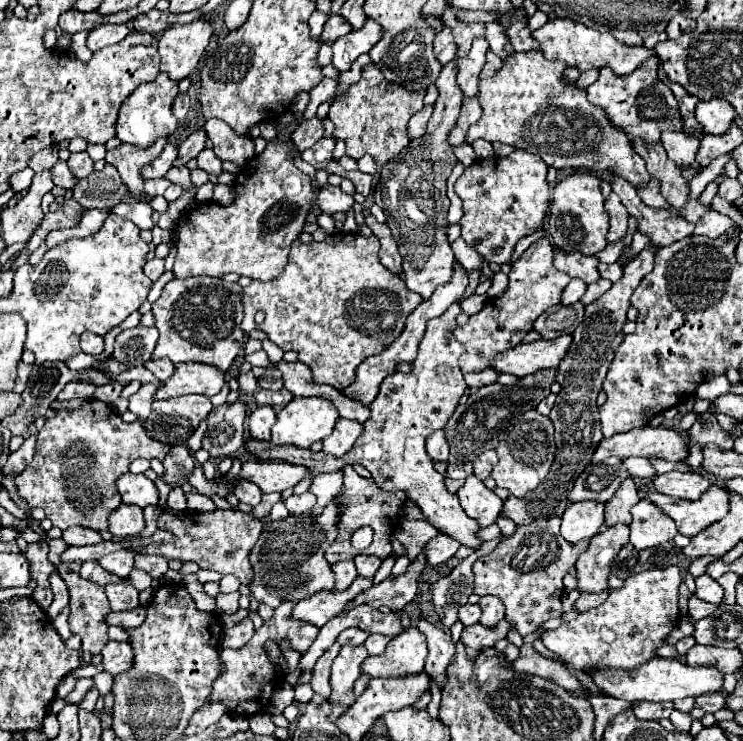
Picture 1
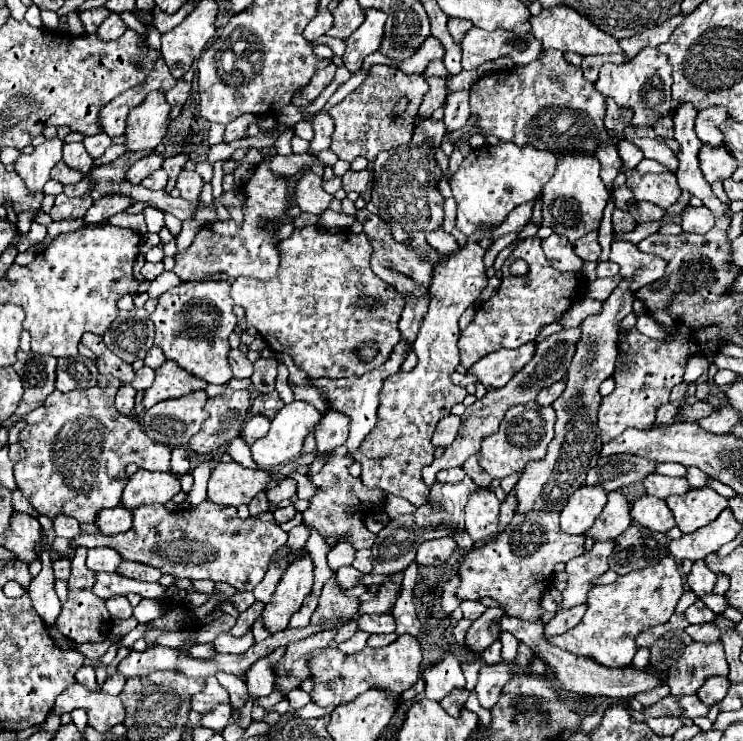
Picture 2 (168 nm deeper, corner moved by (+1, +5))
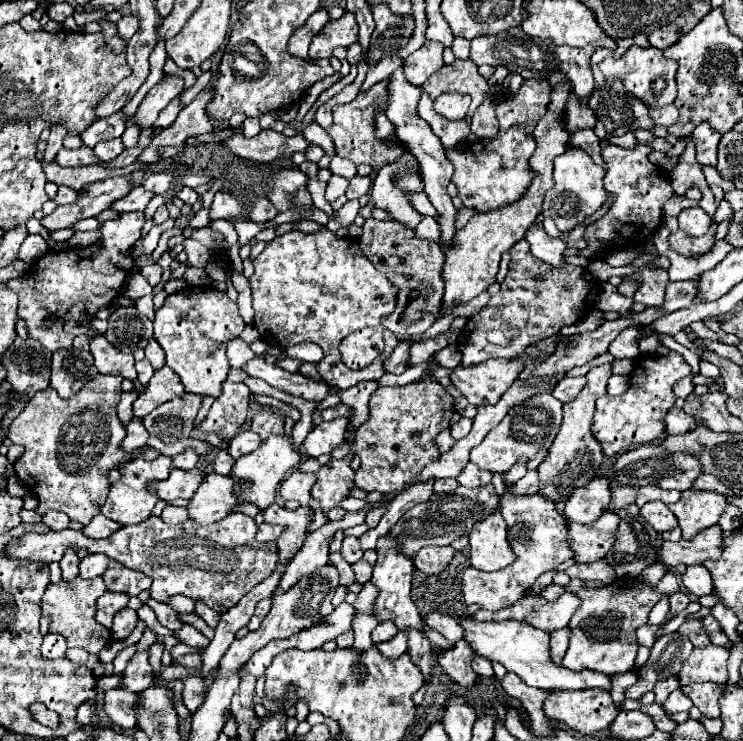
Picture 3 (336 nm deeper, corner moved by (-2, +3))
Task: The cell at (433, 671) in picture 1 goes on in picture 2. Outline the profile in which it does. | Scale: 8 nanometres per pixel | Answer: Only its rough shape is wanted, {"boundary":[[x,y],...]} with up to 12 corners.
{"boundary":[[449,650],[423,670],[429,700],[465,688],[461,664]]}

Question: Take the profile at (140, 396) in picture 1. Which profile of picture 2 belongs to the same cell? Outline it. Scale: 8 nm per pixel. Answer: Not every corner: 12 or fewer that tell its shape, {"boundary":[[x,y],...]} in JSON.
{"boundary":[[149,366],[135,372],[131,386],[137,392],[153,384],[155,372]]}

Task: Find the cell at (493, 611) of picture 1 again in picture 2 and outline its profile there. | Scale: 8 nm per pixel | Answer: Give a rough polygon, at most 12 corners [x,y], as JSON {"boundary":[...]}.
{"boundary":[[487,608],[467,632],[467,646],[483,652],[499,638],[501,608]]}

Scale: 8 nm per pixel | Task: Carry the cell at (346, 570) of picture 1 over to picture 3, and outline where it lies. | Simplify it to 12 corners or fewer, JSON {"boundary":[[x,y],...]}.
{"boundary":[[346,536],[340,552],[348,564],[364,554],[356,536]]}

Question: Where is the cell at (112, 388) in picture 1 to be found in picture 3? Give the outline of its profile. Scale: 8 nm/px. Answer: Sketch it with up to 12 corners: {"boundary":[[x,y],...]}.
{"boundary":[[94,336],[90,352],[102,374],[136,380],[134,358]]}

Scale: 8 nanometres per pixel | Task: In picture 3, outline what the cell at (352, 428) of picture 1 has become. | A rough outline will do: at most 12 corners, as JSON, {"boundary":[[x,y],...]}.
{"boundary":[[346,418],[322,422],[302,444],[312,458],[344,442]]}

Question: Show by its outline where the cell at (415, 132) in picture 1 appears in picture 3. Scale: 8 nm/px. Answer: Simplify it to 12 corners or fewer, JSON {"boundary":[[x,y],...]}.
{"boundary":[[454,60],[424,82],[436,100],[444,92],[470,94],[466,120],[490,94],[472,60]]}

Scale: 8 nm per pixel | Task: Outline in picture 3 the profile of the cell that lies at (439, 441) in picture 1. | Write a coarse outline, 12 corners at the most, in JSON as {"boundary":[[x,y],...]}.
{"boundary":[[460,418],[452,424],[454,440],[460,440],[470,432],[472,420]]}

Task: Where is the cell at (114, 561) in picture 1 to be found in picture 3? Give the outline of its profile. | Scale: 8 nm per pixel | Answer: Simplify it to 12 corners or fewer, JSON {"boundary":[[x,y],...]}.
{"boundary":[[88,554],[80,560],[80,576],[102,576],[108,558],[102,554]]}

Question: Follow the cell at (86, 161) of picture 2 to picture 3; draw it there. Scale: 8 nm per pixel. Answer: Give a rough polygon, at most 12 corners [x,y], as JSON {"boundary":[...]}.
{"boundary":[[82,146],[62,148],[56,154],[60,166],[100,164],[96,154]]}

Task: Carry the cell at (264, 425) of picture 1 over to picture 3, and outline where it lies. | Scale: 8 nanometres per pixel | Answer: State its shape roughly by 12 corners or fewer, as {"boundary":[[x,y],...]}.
{"boundary":[[252,430],[230,440],[228,454],[234,460],[254,452],[260,436]]}

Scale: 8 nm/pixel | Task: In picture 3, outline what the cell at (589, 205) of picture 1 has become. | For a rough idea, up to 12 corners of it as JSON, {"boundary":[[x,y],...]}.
{"boundary":[[582,148],[554,160],[542,216],[562,232],[606,202],[606,170]]}

